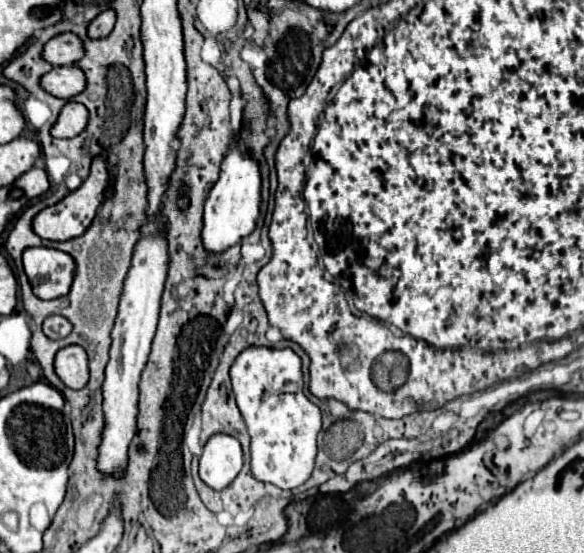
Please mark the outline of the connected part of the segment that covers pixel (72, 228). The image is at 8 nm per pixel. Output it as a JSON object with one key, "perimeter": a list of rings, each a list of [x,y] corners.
{"perimeter":[[[97,156],[93,160],[93,164],[91,164],[89,178],[75,192],[69,192],[57,204],[43,208],[33,218],[33,230],[35,230],[35,234],[41,236],[41,238],[45,238],[45,240],[61,240],[61,242],[81,236],[91,226],[91,222],[93,222],[95,214],[97,214],[97,208],[99,208],[99,204],[105,198],[107,184],[109,184],[109,164],[107,164],[107,160],[103,160],[103,156]]]}

